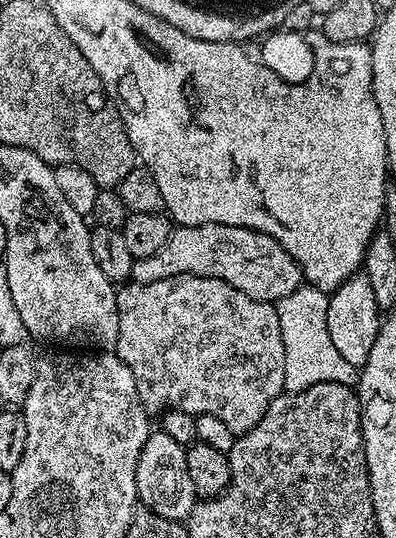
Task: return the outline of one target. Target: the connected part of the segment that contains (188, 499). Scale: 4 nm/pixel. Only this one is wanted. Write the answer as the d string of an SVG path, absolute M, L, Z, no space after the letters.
M162 430L152 431L140 453L139 464L136 465L136 490L138 501L144 509L164 519L180 522L188 519L196 506L197 497L187 467L186 447L175 442Z

